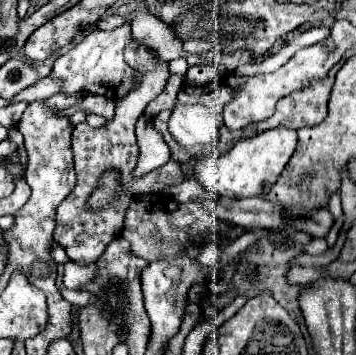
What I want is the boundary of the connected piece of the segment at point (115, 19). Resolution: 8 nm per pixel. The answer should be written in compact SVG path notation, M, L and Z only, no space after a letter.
M103 16L97 22L97 26L103 30L109 30L109 28L117 28L117 24L125 24L125 22L129 22L129 18L125 18L125 16Z

